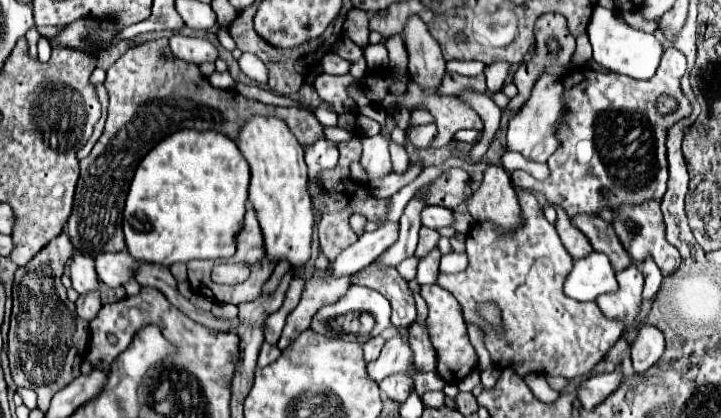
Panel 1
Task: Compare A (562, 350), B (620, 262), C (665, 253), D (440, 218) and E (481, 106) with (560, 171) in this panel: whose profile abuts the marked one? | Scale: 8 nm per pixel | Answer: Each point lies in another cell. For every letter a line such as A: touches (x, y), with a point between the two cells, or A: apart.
A: touches (526, 190)
B: touches (584, 213)
C: touches (636, 205)
D: apart
E: apart

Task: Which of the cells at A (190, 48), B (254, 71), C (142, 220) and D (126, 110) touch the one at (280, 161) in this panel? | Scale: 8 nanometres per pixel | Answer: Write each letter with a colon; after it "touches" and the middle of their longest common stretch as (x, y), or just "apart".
A: apart
B: apart
C: touches (248, 167)
D: touches (274, 117)

